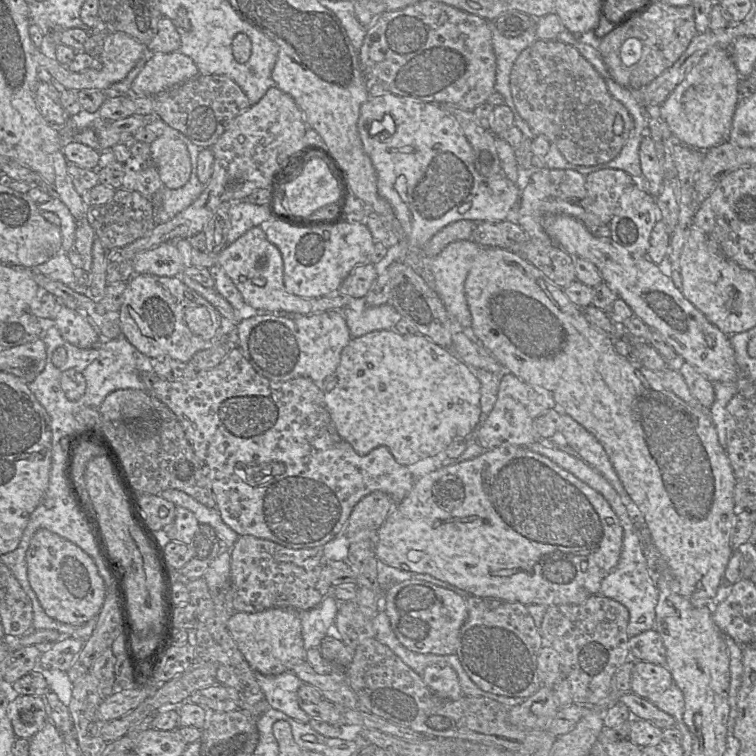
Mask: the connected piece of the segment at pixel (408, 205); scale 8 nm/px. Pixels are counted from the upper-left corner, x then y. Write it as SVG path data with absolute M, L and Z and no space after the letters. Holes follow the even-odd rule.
M386 93L379 95L371 95L370 98L362 104L358 119L358 132L363 144L365 153L370 157L371 162L377 173L377 191L378 194L388 200L393 207L394 214L400 222L405 234L407 245L411 250L422 250L429 240L445 226L460 220L470 220L473 222L498 222L507 220L510 211L518 204L520 197L519 187L507 179L502 173L497 177L486 178L481 176L474 167L474 157L471 145L464 136L457 121L447 113L442 105L437 103L428 103L418 101L412 98L401 97L394 94ZM383 118L391 118L393 121L393 133L389 137L385 137L384 132L381 133L383 138L371 136L369 127L375 120L383 120Z

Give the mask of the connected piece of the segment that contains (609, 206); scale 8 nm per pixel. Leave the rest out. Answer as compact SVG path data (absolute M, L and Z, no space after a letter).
M600 169L585 176L586 197L582 207L609 224L622 194L635 180L620 169Z

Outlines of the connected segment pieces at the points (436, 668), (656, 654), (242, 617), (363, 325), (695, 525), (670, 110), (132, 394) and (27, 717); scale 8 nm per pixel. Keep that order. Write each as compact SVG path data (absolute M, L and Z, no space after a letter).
M446 664L427 666L422 679L432 692L442 698L455 701L463 696L457 673Z
M655 629L644 631L629 638L628 647L633 660L667 667L666 649Z
M271 608L256 613L235 612L228 620L227 628L253 671L279 675L291 672L294 665L306 660L300 611Z
M364 298L350 300L350 305L340 312L352 338L359 338L373 331L393 329L399 320L398 312L390 303L372 307L365 304Z
M484 247L472 262L465 280L464 291L472 318L471 336L499 361L506 372L515 375L534 388L548 391L556 402L556 410L561 415L568 414L595 436L604 447L628 495L642 513L654 546L679 583L680 594L694 607L711 606L733 554L731 535L736 516L734 489L737 479L733 473L727 449L724 449L719 442L710 410L704 408L699 402L698 406L692 406L665 388L661 382L661 373L642 366L641 361L640 364L631 364L620 356L614 348L614 341L585 318L581 308L568 299L563 289L554 285L540 270L518 253L501 248Z
M714 47L704 54L661 104L662 116L675 140L700 151L729 141L733 115L741 98L740 80L731 48Z
M122 389L108 394L99 412L107 421L175 417L166 405L142 390Z
M18 695L8 703L8 717L17 738L30 739L49 721L43 696Z

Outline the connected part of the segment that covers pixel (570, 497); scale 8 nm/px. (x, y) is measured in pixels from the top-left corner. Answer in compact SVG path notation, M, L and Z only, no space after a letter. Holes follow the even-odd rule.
M503 445L499 446L497 448L486 450L484 451L480 456L473 458L471 460L467 460L455 465L449 465L449 466L442 466L441 468L430 472L429 474L418 478L415 480L414 486L410 493L400 502L397 503L394 509L391 511L385 522L382 524L382 526L377 530L376 532L376 557L383 563L387 564L388 566L391 566L393 568L399 569L403 572L412 572L412 573L422 573L422 574L429 574L439 580L445 581L449 584L452 584L466 592L468 592L471 596L474 597L480 597L480 598L487 598L487 599L497 599L497 600L506 600L508 602L519 602L525 606L535 604L535 605L543 605L546 607L554 606L554 605L571 605L571 604L580 604L587 600L589 597L596 595L599 593L600 586L602 580L616 567L620 554L622 551L622 545L623 545L623 527L615 514L614 510L608 503L608 501L596 490L592 489L590 486L588 486L586 483L580 481L578 478L576 478L574 475L569 473L568 471L562 469L557 464L552 462L550 459L546 458L545 456L542 456L538 453L535 453L529 448L525 446L512 446L512 445ZM447 475L455 475L458 476L463 484L463 494L457 499L452 499L451 497L451 490L449 490L449 487L445 485L445 481L440 482L447 477ZM440 487L446 487L446 498L440 498Z

